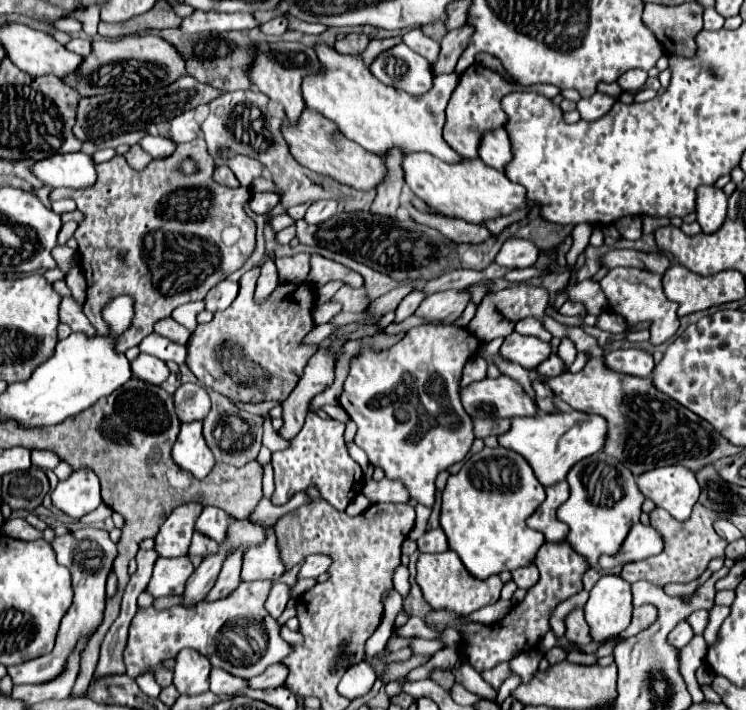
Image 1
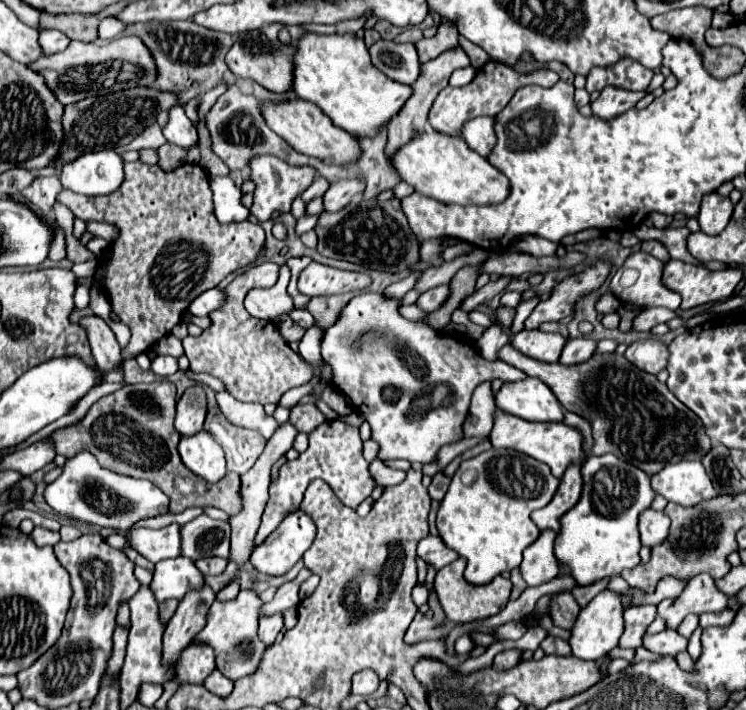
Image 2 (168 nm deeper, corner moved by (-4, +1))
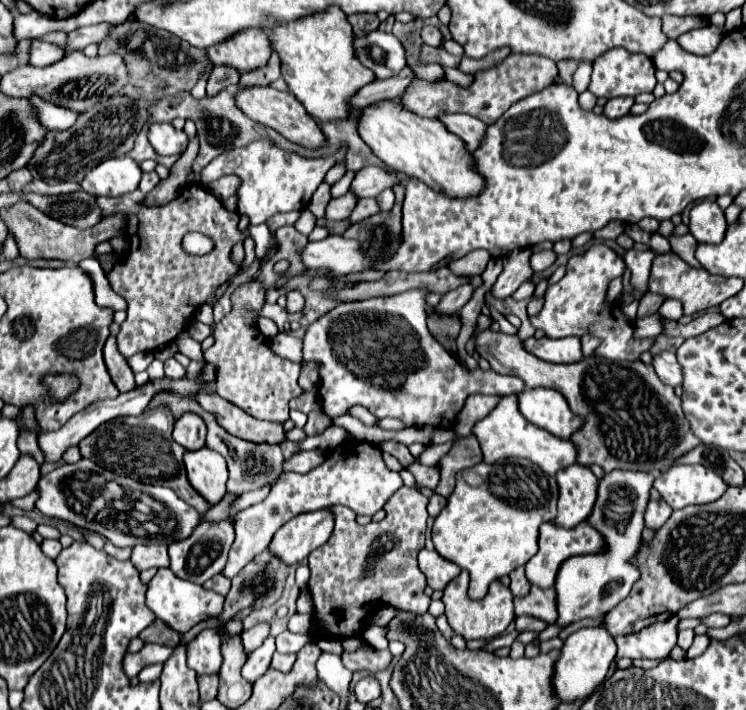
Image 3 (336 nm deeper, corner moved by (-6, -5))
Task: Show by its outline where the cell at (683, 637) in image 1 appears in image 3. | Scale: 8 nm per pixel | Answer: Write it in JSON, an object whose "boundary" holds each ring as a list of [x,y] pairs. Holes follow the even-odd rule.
{"boundary":[[[670,616],[668,620],[654,622],[636,634],[614,638],[618,646],[616,662],[620,658],[668,658],[670,650],[676,646],[678,622],[678,616]]]}

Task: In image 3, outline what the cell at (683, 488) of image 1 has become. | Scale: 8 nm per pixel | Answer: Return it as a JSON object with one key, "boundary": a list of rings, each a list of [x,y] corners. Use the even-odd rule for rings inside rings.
{"boundary":[[[702,464],[672,466],[654,480],[654,488],[674,510],[714,502],[728,490],[716,472]]]}

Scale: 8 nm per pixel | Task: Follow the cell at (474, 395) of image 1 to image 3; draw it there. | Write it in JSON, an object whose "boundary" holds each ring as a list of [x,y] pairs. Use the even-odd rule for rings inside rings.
{"boundary":[[[534,388],[520,392],[520,412],[532,424],[552,432],[558,438],[570,438],[584,424],[584,418],[570,412],[568,402],[556,390]]]}

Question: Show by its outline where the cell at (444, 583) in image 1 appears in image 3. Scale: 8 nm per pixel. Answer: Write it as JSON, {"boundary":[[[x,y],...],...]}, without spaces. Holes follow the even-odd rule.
{"boundary":[[[462,570],[458,578],[454,578],[442,596],[442,602],[446,604],[446,618],[448,624],[456,634],[460,634],[464,640],[492,640],[500,636],[510,622],[514,620],[514,606],[512,606],[512,592],[502,582],[492,582],[488,588],[488,594],[482,600],[470,600],[468,598],[468,572]]]}

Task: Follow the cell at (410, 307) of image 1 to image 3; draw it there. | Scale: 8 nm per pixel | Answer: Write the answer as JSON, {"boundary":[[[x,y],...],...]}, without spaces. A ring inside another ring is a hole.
{"boundary":[[[462,284],[456,290],[450,290],[448,294],[444,294],[444,298],[436,306],[436,310],[444,312],[444,314],[460,312],[460,308],[472,298],[472,294],[474,294],[474,286],[472,284]]]}

